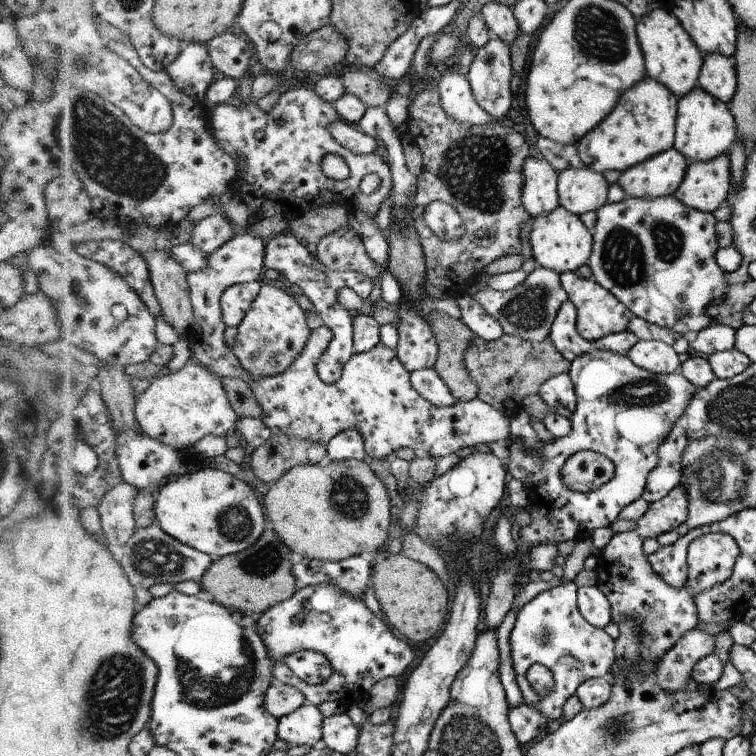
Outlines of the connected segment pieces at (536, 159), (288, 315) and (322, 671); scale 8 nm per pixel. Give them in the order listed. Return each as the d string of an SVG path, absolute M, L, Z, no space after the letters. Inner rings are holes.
M531 154L525 160L525 188L521 199L532 217L549 215L560 206L559 179L560 174L545 158Z
M273 282L264 284L246 320L239 326L239 336L233 347L236 356L254 376L266 379L282 375L301 358L302 352L310 342L310 324L306 311L290 296L284 288L278 288Z
M305 650L296 652L285 659L293 672L311 685L319 685L330 678L333 667L327 656L322 653Z

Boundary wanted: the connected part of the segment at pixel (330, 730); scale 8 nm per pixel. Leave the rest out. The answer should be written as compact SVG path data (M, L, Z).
M347 713L325 717L322 740L330 750L352 754L358 746L358 726Z

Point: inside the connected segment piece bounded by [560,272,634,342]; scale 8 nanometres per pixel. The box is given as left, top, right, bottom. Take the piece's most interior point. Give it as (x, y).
(599, 313)

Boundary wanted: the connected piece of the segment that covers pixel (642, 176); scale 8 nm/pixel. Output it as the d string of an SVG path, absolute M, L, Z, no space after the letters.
M671 147L624 171L617 183L628 197L654 199L672 196L684 182L688 164L685 154Z

